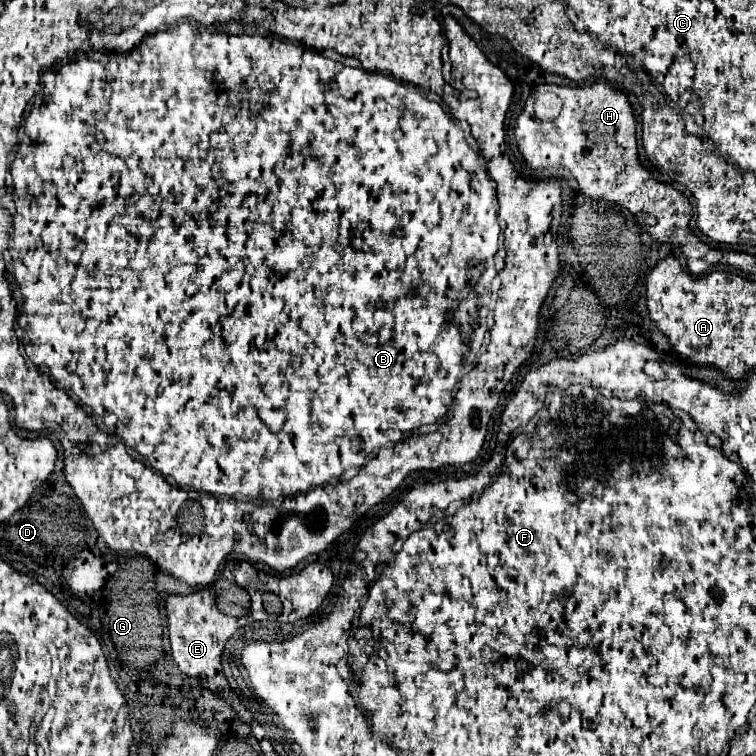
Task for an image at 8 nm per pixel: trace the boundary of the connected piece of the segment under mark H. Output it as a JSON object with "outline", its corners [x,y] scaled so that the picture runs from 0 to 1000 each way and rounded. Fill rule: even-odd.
{"outline":[[[784,110],[779,115],[761,115],[761,118],[739,115],[739,112],[716,112],[710,118],[710,123],[721,123],[721,120],[731,120],[745,134],[745,144],[737,157],[716,160],[705,149],[708,126],[697,134],[692,149],[684,157],[684,168],[681,168],[681,187],[687,192],[687,200],[697,210],[697,216],[708,224],[739,221],[739,218],[753,224],[758,229],[758,234],[763,237],[771,258],[784,261],[784,263],[800,263],[800,266],[829,274],[848,292],[845,298],[858,311],[864,311],[874,321],[888,321],[903,332],[914,361],[919,361],[919,364],[933,361],[938,356],[938,348],[925,348],[925,324],[919,324],[919,319],[917,319],[919,311],[911,300],[914,282],[917,282],[911,263],[901,253],[896,253],[890,245],[880,245],[880,242],[869,239],[845,213],[845,197],[843,197],[843,181],[840,181],[843,163],[840,163],[840,149],[837,149],[837,142],[835,142],[829,126],[824,120],[816,120],[806,110]]]}

